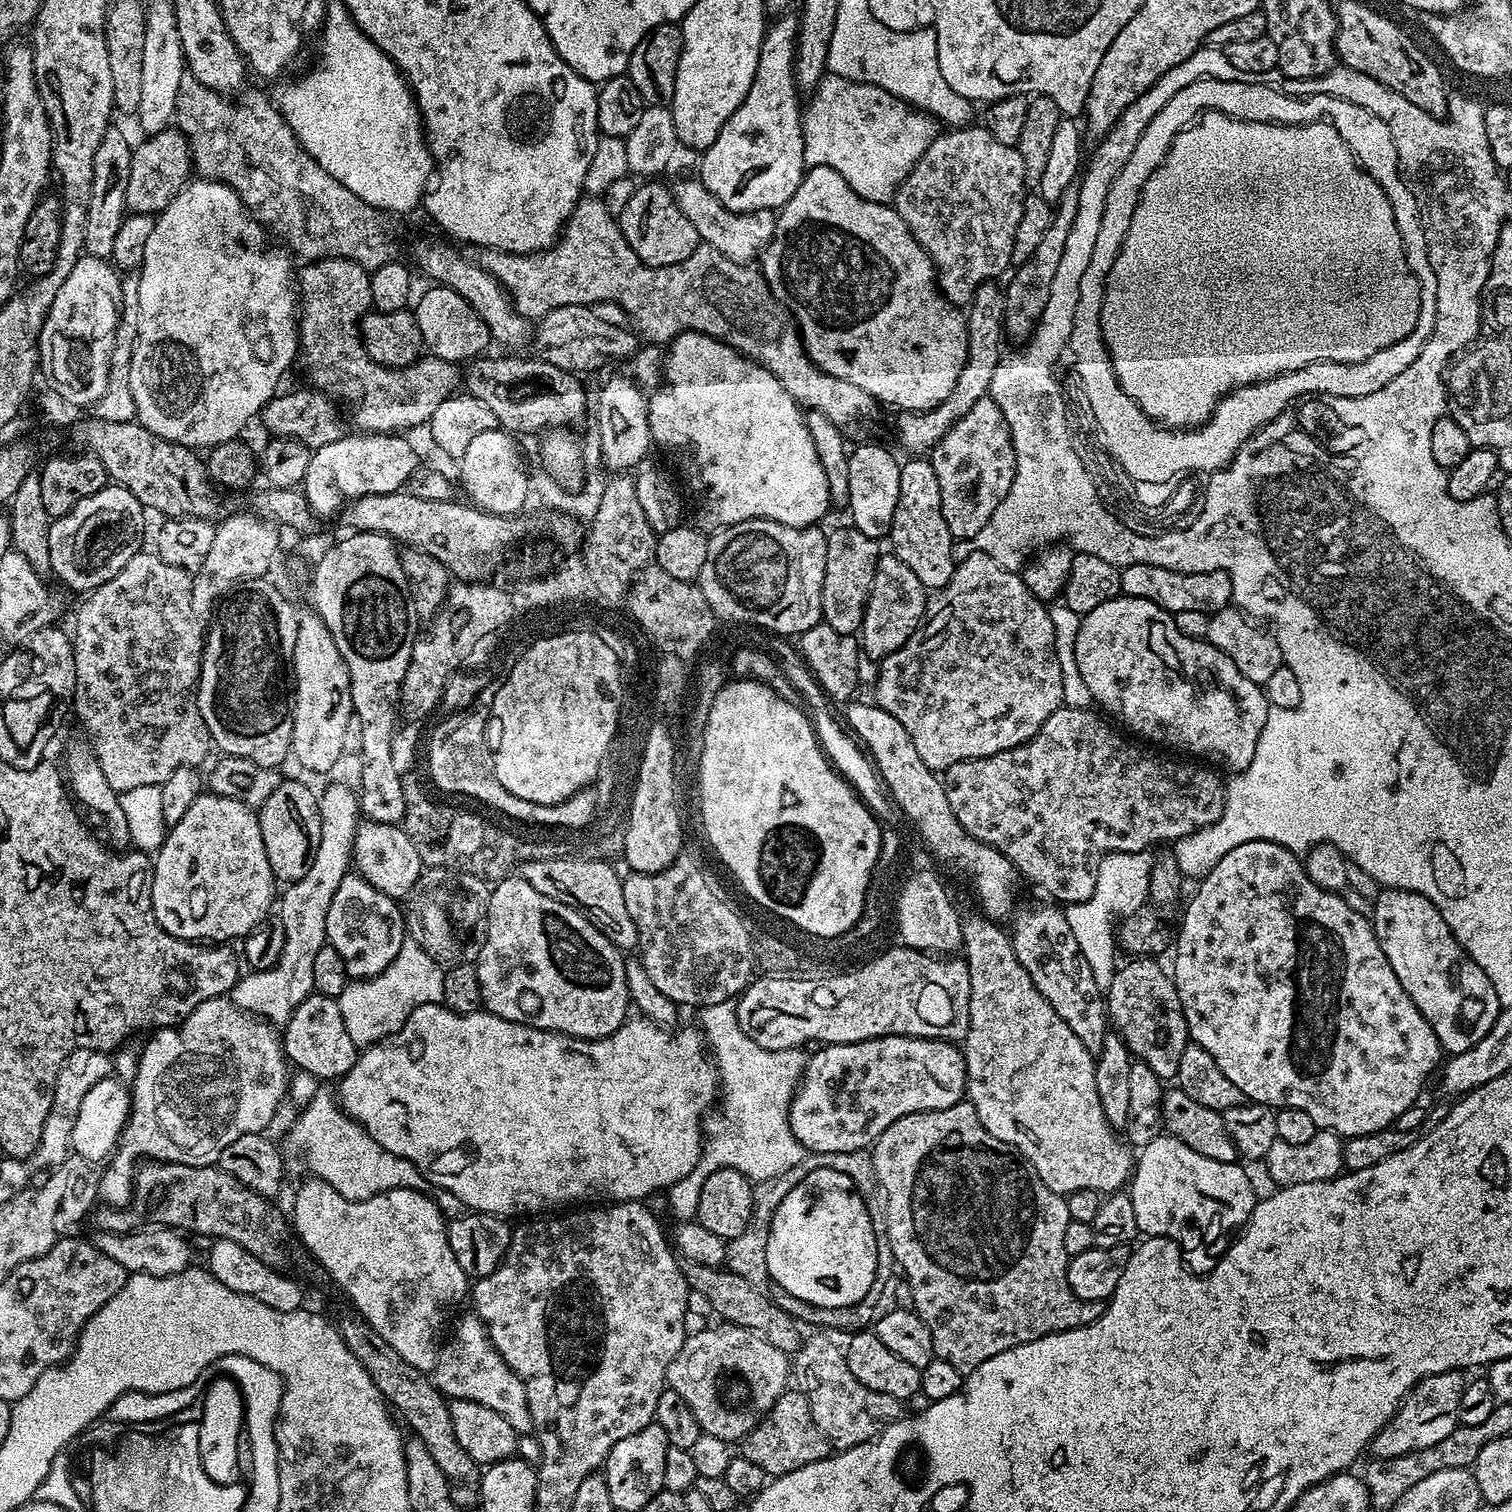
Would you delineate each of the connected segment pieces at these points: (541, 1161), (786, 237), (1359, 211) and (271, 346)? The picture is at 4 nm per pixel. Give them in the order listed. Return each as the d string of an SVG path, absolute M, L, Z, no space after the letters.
M443 1003L428 1004L418 1006L414 1009L406 1022L401 1026L396 1033L380 1043L369 1044L357 1055L354 1066L347 1072L346 1075L341 1076L338 1081L340 1087L340 1096L338 1092L338 1103L347 1112L352 1119L356 1120L368 1129L368 1133L372 1135L379 1144L386 1150L393 1152L395 1156L399 1156L401 1161L408 1162L413 1160L418 1167L424 1172L429 1172L430 1175L436 1176L436 1184L440 1188L445 1188L448 1192L453 1192L462 1203L465 1204L465 1209L471 1210L476 1214L487 1214L489 1216L498 1216L501 1218L513 1218L512 1216L520 1216L523 1212L532 1212L528 1214L544 1214L547 1208L556 1208L559 1204L572 1204L575 1200L588 1200L584 1202L623 1202L625 1200L634 1200L637 1202L643 1201L643 1196L648 1196L651 1192L667 1190L673 1184L683 1180L684 1177L689 1176L696 1165L700 1163L702 1155L702 1140L700 1144L700 1115L707 1110L712 1104L712 1099L717 1099L718 1096L718 1068L710 1059L709 1053L706 1051L706 1040L699 1036L694 1029L688 1028L685 1032L676 1032L671 1036L668 1032L663 1032L663 1027L657 1026L653 1021L647 1018L637 1018L638 1020L629 1019L620 1029L618 1029L613 1036L601 1036L599 1038L577 1038L569 1036L562 1032L550 1032L547 1028L532 1028L528 1024L519 1024L513 1020L507 1020L501 1016L495 1016L494 1013L487 1010L479 1012L458 1013L451 1012L450 1009L445 1008Z
M826 167L808 168L803 180L800 181L798 190L794 190L792 197L786 201L783 208L779 209L776 217L776 235L759 257L758 268L764 273L765 282L773 290L779 289L780 276L784 279L790 311L796 317L800 339L804 341L804 351L823 372L834 378L842 378L846 382L854 382L854 386L866 390L866 394L870 394L881 405L893 404L896 410L928 412L946 398L950 398L954 390L954 382L958 382L958 374L962 374L962 366L966 362L966 346L968 345L966 316L957 305L951 304L939 292L936 265L933 264L928 252L914 238L906 222L897 214L895 207L863 200L834 170Z
M1205 110L1199 117L1192 121L1187 128L1172 139L1170 150L1166 154L1164 162L1146 178L1146 182L1140 187L1140 197L1134 206L1134 214L1130 218L1130 230L1126 230L1126 238L1120 247L1118 258L1108 275L1108 283L1104 285L1104 301L1100 311L1100 324L1104 335L1104 344L1108 348L1108 356L1112 360L1112 369L1126 394L1133 397L1136 405L1157 424L1171 428L1173 430L1191 430L1199 428L1205 424L1212 416L1212 411L1216 408L1218 401L1223 400L1228 393L1236 388L1241 388L1247 384L1260 384L1263 380L1273 380L1276 376L1281 376L1287 372L1297 372L1302 370L1302 366L1310 366L1314 362L1342 362L1343 364L1353 364L1369 360L1378 350L1386 346L1394 346L1397 342L1409 336L1414 330L1416 319L1420 313L1420 287L1414 278L1411 270L1404 272L1404 276L1396 276L1400 268L1396 264L1405 264L1406 254L1400 256L1404 249L1403 240L1395 224L1394 210L1388 201L1387 194L1382 190L1382 186L1360 167L1356 156L1346 146L1346 142L1338 134L1334 125L1327 122L1317 122L1314 124L1267 124L1266 122L1250 122L1249 120L1236 120L1232 116L1227 116L1215 110Z
M196 178L186 183L163 212L155 217L155 222L154 231L150 233L150 238L146 238L144 263L138 269L138 330L133 344L133 357L130 359L130 393L133 394L136 407L135 419L151 433L174 440L176 444L186 445L193 450L213 448L222 442L237 439L248 422L259 417L268 401L277 395L279 388L276 387L279 386L284 371L297 359L298 322L295 316L298 312L298 296L294 291L294 280L291 280L293 261L283 251L263 252L252 245L256 240L257 228L253 217L238 198L238 194L234 194L230 186L217 180Z

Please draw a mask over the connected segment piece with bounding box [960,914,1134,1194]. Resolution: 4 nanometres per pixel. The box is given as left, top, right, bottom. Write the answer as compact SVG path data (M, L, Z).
M983 914L976 916L965 915L961 919L962 938L964 939L962 956L968 959L968 1033L964 1036L962 1051L964 1053L964 1075L966 1077L966 1100L972 1105L976 1112L976 1117L980 1119L980 1125L983 1126L989 1134L992 1135L993 1141L1015 1150L1021 1157L1028 1159L1027 1167L1034 1173L1035 1179L1039 1183L1045 1184L1052 1192L1067 1194L1074 1190L1086 1190L1092 1188L1095 1192L1101 1194L1111 1194L1119 1192L1129 1183L1130 1177L1134 1171L1134 1152L1127 1143L1116 1140L1114 1133L1108 1129L1109 1119L1105 1112L1099 1106L1094 1107L1095 1093L1095 1063L1093 1053L1089 1052L1084 1043L1068 1029L1066 1024L1054 1014L1051 1004L1047 1004L1035 987L1033 987L1028 977L1028 972L1020 965L1016 957L1016 951L1013 950L1010 943L1010 936L1007 931L1000 929L997 921L988 919Z

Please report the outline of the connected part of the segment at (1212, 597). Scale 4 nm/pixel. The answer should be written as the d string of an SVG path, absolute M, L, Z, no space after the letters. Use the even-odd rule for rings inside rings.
M1151 562L1125 564L1120 568L1120 591L1126 596L1154 602L1154 606L1173 614L1186 610L1211 614L1233 603L1230 574L1223 568L1215 568L1209 572L1179 572Z

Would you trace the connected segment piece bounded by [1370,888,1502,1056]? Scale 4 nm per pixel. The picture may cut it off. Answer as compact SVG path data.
M1384 888L1378 893L1371 914L1372 929L1376 932L1378 942L1382 946L1382 954L1390 962L1394 974L1398 974L1398 982L1402 982L1402 990L1418 1006L1418 1010L1430 1022L1441 1049L1445 1053L1457 1056L1471 1048L1483 1038L1494 1026L1502 1005L1498 1002L1498 994L1486 978L1486 974L1461 948L1454 938L1450 926L1442 918L1438 906L1417 892L1401 888Z

